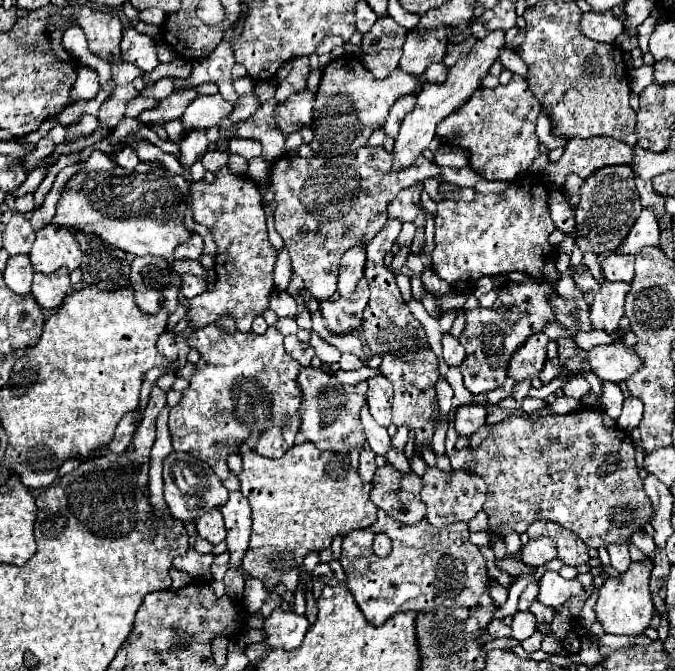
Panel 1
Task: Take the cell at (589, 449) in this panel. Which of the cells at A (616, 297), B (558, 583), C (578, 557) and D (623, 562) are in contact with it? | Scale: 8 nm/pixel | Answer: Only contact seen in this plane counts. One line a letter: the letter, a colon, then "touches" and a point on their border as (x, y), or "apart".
A: apart
B: apart
C: touches (561, 526)
D: touches (615, 543)

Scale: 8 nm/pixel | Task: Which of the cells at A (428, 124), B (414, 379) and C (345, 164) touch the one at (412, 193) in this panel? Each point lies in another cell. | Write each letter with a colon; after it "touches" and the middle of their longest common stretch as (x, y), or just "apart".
A: apart
B: touches (396, 218)
C: touches (396, 194)

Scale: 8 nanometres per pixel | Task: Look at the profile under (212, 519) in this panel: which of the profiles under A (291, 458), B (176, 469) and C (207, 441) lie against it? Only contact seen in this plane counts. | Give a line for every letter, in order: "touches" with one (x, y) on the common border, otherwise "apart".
A: apart
B: touches (205, 512)
C: apart

